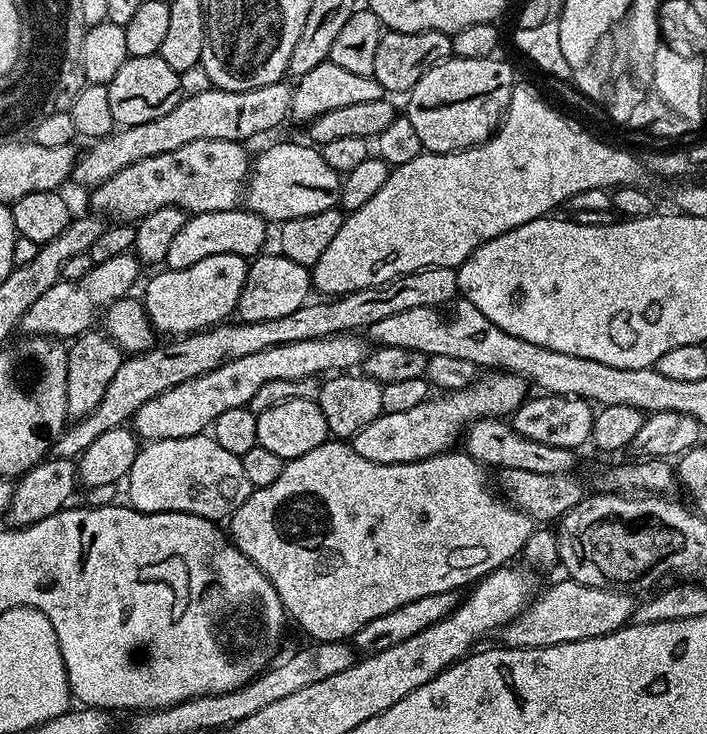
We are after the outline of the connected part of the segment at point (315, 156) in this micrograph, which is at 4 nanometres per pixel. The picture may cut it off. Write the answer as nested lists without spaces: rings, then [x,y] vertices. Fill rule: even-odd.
[[[303,143],[272,144],[257,160],[255,157],[251,161],[242,197],[248,211],[258,213],[269,222],[283,222],[290,218],[306,218],[306,214],[322,214],[322,210],[339,205],[341,173],[326,166],[319,147]]]

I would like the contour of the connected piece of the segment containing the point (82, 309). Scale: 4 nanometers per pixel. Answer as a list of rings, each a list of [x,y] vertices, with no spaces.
[[[132,252],[118,254],[118,258],[110,258],[110,262],[93,264],[86,278],[77,280],[57,280],[26,314],[22,314],[19,331],[25,337],[50,336],[53,338],[75,338],[81,332],[87,332],[97,323],[98,317],[114,302],[125,299],[128,292],[136,284],[140,276],[142,264]]]

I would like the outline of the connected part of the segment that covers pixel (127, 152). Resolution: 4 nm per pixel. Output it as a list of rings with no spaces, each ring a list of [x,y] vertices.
[[[279,80],[270,86],[258,86],[254,90],[222,90],[215,86],[210,86],[204,92],[196,92],[192,96],[184,96],[170,110],[170,114],[162,114],[162,118],[154,118],[154,122],[142,122],[138,126],[120,128],[113,130],[109,136],[104,136],[101,140],[93,140],[87,145],[88,149],[83,149],[76,161],[74,169],[74,180],[80,184],[95,186],[102,184],[108,179],[122,171],[124,167],[132,163],[141,162],[144,158],[153,158],[154,155],[167,154],[174,151],[188,142],[195,142],[198,139],[222,138],[223,140],[239,140],[249,142],[255,136],[260,136],[263,132],[272,132],[285,119],[289,119],[292,111],[292,89],[291,83]]]

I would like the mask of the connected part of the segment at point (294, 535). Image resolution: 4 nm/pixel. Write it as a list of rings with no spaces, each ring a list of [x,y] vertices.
[[[329,438],[322,446],[310,450],[310,454],[302,454],[287,461],[282,475],[275,482],[270,482],[270,486],[253,488],[246,502],[242,502],[238,510],[234,510],[226,528],[236,548],[242,550],[242,554],[246,554],[246,558],[250,558],[250,562],[254,562],[254,566],[258,566],[270,578],[272,585],[278,590],[278,596],[282,598],[285,613],[290,617],[291,623],[293,620],[306,635],[312,636],[308,638],[313,641],[348,642],[355,632],[362,630],[362,626],[366,626],[366,622],[371,622],[373,618],[390,614],[390,610],[398,610],[398,606],[406,606],[406,602],[414,602],[414,598],[426,598],[426,594],[467,589],[475,585],[476,581],[483,580],[494,569],[511,565],[515,561],[512,559],[523,553],[526,542],[532,537],[534,521],[525,512],[508,503],[503,495],[495,491],[492,493],[488,489],[487,474],[489,475],[485,465],[479,464],[463,450],[444,452],[440,456],[431,456],[418,462],[383,464],[370,462],[370,458],[362,458],[362,454],[353,450],[351,443]]]

